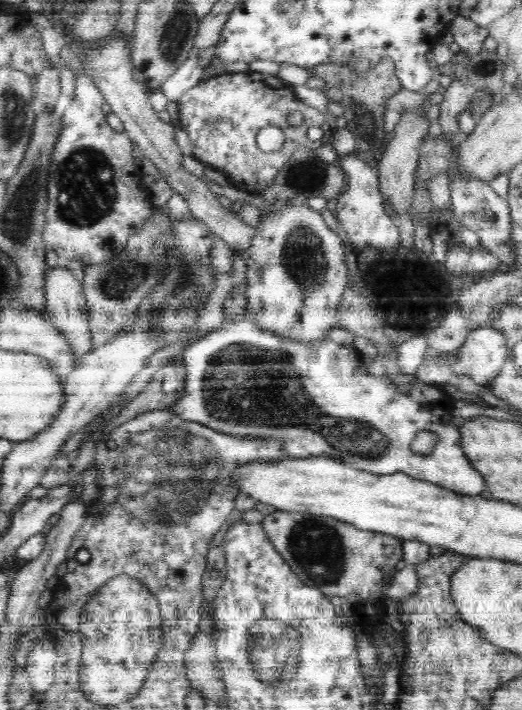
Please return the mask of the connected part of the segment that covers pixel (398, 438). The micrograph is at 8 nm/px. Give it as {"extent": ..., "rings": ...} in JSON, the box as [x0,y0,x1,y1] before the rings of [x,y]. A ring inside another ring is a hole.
{"extent":[168,314,485,496],"rings":[[[248,314],[242,320],[225,320],[220,328],[188,345],[179,358],[186,371],[184,396],[168,411],[184,420],[228,435],[278,439],[290,458],[330,457],[374,475],[404,472],[415,480],[438,484],[463,496],[480,496],[485,490],[483,476],[470,465],[462,449],[460,431],[450,423],[453,404],[457,400],[444,396],[434,385],[416,380],[410,392],[402,393],[386,375],[369,374],[361,353],[354,347],[335,343],[329,338],[316,344],[288,340],[258,328],[252,314]],[[421,430],[430,430],[438,437],[436,448],[428,456],[410,449],[416,433]],[[374,435],[382,435],[382,446],[372,441]]]}

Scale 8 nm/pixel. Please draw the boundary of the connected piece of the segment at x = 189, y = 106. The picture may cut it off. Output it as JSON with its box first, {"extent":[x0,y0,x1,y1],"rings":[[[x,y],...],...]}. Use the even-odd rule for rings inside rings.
{"extent":[177,70,334,195],"rings":[[[248,70],[201,80],[186,90],[177,103],[180,127],[188,133],[193,157],[207,167],[223,173],[232,186],[248,194],[260,195],[269,187],[299,146],[316,150],[325,144],[331,144],[334,138],[334,128],[323,114],[316,108],[302,104],[293,93],[292,85],[267,73]],[[293,112],[304,115],[302,126],[289,126],[287,118]],[[268,126],[278,126],[285,134],[280,150],[264,152],[258,148],[256,134],[261,128]],[[310,127],[320,127],[324,131],[319,141],[308,139],[306,131]]]}

